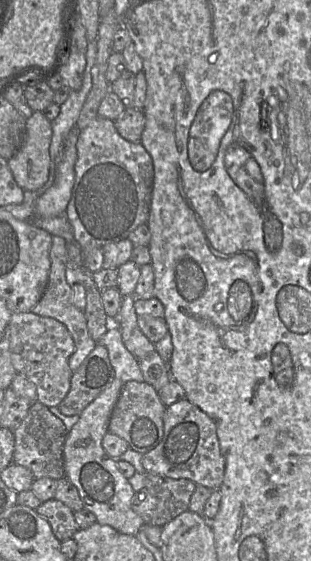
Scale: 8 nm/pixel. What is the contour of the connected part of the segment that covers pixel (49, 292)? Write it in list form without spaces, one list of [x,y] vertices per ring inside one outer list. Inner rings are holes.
[[[52,236],[52,243],[49,253],[50,272],[48,282],[42,297],[31,311],[43,317],[56,319],[67,327],[75,344],[75,350],[69,360],[70,370],[74,372],[80,367],[86,357],[95,348],[97,342],[92,339],[89,333],[84,311],[77,308],[72,300],[71,287],[66,280],[67,243],[68,242],[60,236]]]

